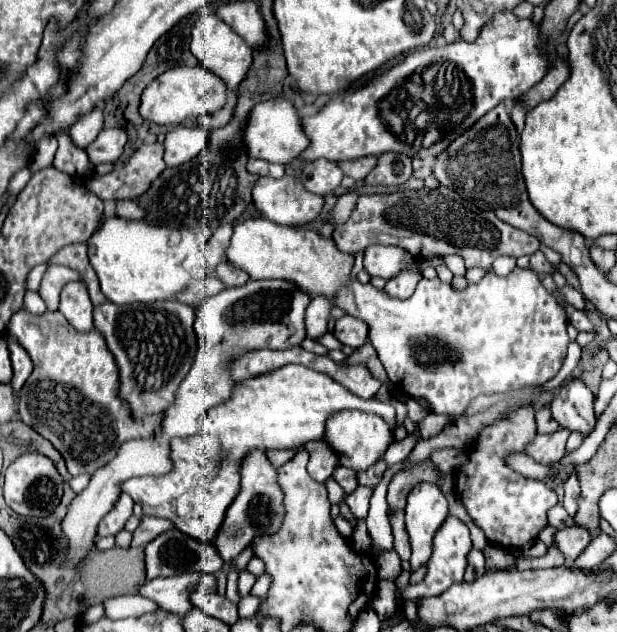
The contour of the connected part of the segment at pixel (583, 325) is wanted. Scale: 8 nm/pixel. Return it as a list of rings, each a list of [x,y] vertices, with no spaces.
[[[565,304],[565,314],[567,314],[567,320],[577,330],[593,330],[593,324],[591,324],[591,320],[587,318],[587,314],[583,310],[575,310],[571,304]]]

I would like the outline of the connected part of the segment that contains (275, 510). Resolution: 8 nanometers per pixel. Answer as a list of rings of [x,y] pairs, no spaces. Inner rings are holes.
[[[261,450],[249,452],[241,464],[241,492],[227,510],[225,522],[217,536],[217,550],[225,562],[243,552],[253,538],[275,534],[283,524],[283,490],[277,484],[277,470]]]

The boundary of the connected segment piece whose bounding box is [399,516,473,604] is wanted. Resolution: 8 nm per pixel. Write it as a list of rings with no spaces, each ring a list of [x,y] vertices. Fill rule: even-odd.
[[[449,516],[445,520],[445,524],[439,528],[439,532],[435,534],[433,540],[433,556],[427,564],[427,574],[423,578],[423,582],[415,584],[415,586],[407,586],[401,590],[401,598],[399,604],[405,600],[413,600],[419,602],[421,598],[431,598],[431,596],[441,596],[451,584],[455,582],[463,582],[463,574],[465,574],[465,566],[467,566],[467,554],[471,552],[473,544],[471,544],[471,536],[469,536],[469,528],[455,516]]]

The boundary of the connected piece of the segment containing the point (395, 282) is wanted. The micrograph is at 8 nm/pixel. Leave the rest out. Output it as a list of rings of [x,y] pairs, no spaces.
[[[405,270],[401,272],[397,278],[391,278],[385,286],[387,294],[395,296],[395,298],[409,298],[415,292],[415,286],[421,280],[421,272],[419,270]]]

